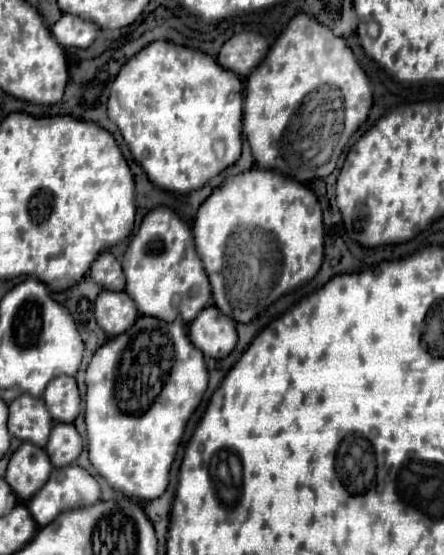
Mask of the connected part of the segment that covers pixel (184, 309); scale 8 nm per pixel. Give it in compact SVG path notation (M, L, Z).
M157 206L145 214L121 262L127 276L125 292L133 296L139 314L161 316L161 320L181 316L185 322L191 322L211 302L211 286L195 250L191 228L167 206Z

